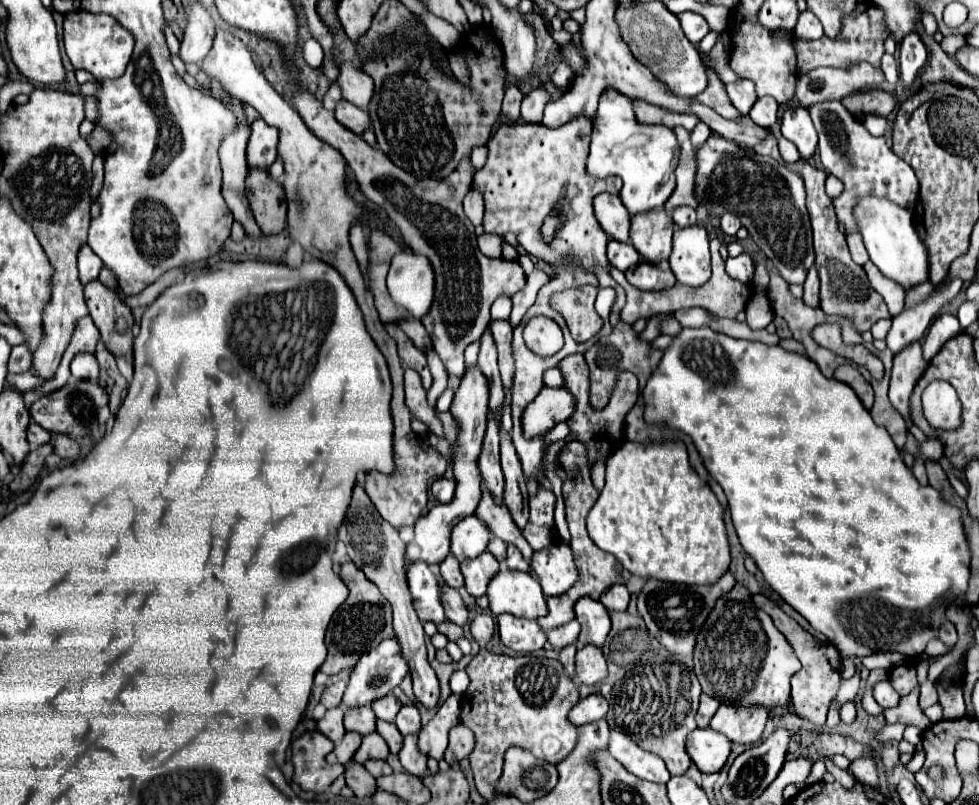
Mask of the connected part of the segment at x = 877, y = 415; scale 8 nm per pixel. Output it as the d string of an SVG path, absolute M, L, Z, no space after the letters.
M863 371L863 375L873 385L873 391L875 391L875 403L871 407L871 417L877 421L877 425L883 425L887 429L887 433L891 435L895 445L901 449L905 445L905 437L907 437L903 417L891 407L889 399L877 399L877 379L873 379L869 375L869 371Z

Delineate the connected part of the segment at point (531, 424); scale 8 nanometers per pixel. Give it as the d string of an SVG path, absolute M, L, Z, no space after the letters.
M545 387L537 395L537 399L529 403L529 407L525 409L523 431L529 437L547 433L557 423L567 421L573 415L573 411L575 411L575 399L565 387L559 389Z

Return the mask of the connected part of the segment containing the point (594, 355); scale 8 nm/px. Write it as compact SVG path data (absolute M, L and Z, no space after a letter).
M617 309L611 311L611 323L613 323L613 333L609 337L601 337L585 353L585 359L587 359L589 371L591 371L591 405L597 407L597 409L605 407L607 399L611 397L613 387L617 385L617 379L619 379L621 371L631 371L639 379L639 387L643 391L647 379L657 369L657 365L659 365L659 361L663 357L661 349L653 349L651 343L639 339L639 333L631 325L619 321L619 311Z

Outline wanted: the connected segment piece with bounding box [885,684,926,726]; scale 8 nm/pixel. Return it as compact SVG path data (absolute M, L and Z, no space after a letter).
M920 684L907 697L901 699L901 703L899 703L897 709L885 711L887 723L903 723L906 726L910 726L916 722L916 716L926 716L919 707L919 695Z

